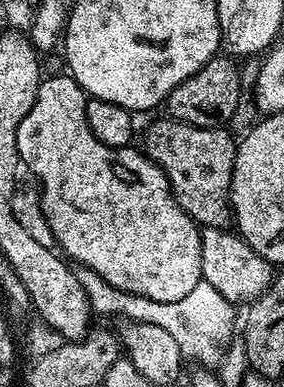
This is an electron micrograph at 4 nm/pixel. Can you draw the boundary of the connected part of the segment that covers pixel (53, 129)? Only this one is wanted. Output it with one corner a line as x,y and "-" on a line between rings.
55,78
40,81
33,108
29,108
25,120
21,120
17,128
19,161
24,167
35,162
45,220
49,220
55,246
72,263
91,268
101,280
113,284
113,288
124,294
162,302
182,300
203,281
200,227
177,204
162,168
146,153
135,151
131,146
106,146
89,132
83,111
87,98
82,90
70,89
59,86

